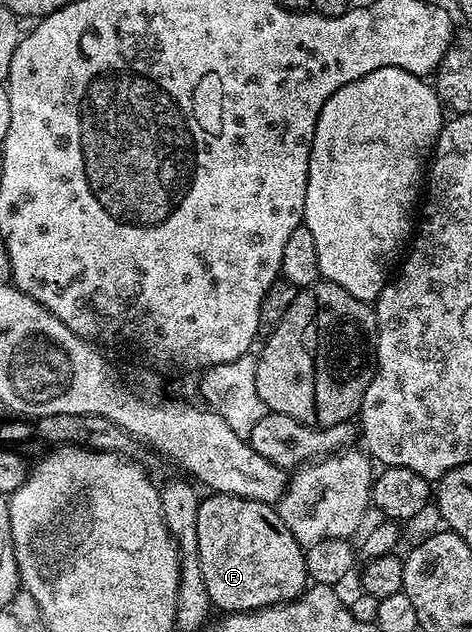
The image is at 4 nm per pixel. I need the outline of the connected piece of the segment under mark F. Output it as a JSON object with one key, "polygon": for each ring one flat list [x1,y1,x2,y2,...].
{"polygon":[[209,493,199,505,197,522,197,556,199,569,203,569,203,585,207,585,207,597,214,608,221,613,235,611,258,611,276,603,286,603,305,592,305,551,302,544,287,529,283,517,271,503,260,503,234,495]]}

